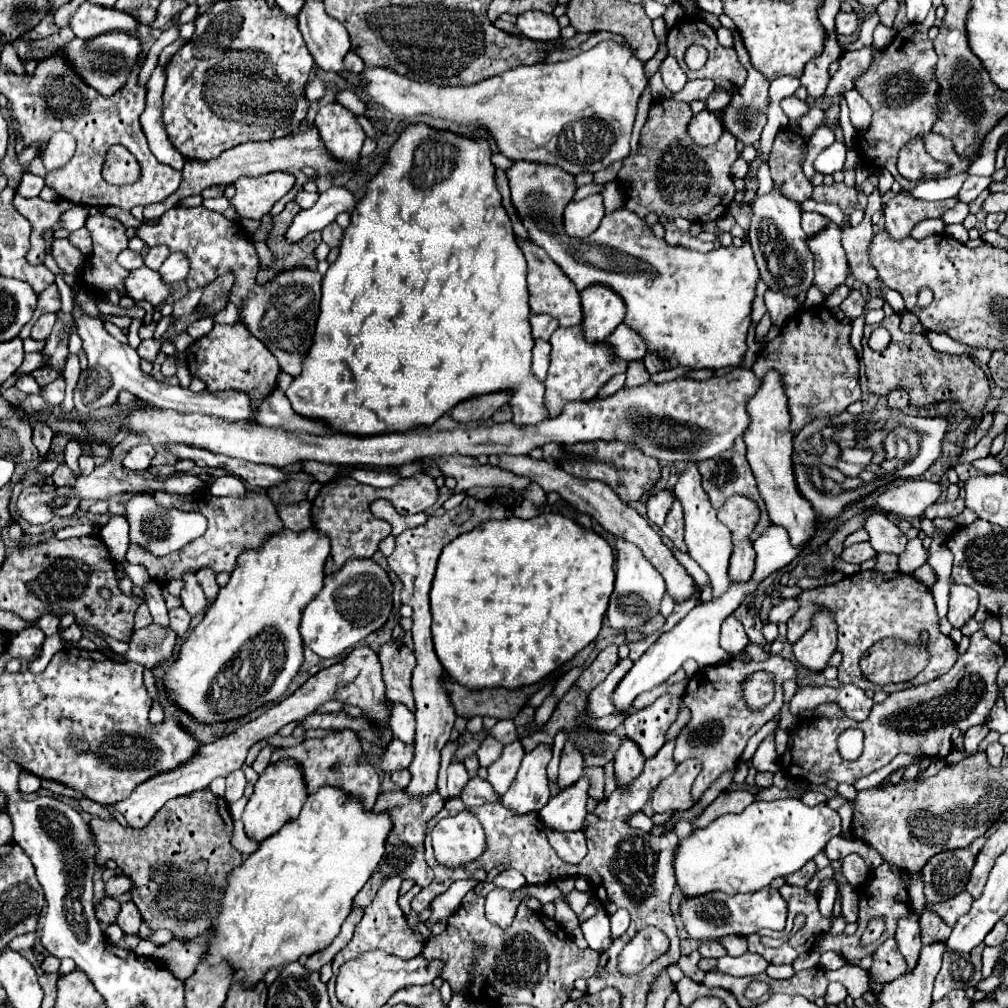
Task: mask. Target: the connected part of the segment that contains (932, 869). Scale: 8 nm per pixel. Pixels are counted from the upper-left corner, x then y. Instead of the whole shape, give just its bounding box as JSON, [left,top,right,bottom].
[922,837,984,903]

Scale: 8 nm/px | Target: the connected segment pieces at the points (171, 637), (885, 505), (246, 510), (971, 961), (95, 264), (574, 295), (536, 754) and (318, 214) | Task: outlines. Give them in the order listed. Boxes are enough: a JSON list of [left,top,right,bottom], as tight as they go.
[[124,623,176,669],[878,479,942,517],[128,489,284,583],[934,943,984,1001],[80,213,128,297],[516,237,582,327],[502,745,552,815],[286,187,356,243]]

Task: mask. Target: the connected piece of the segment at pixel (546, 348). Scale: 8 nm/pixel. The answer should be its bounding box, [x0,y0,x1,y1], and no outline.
[532,339,550,381]

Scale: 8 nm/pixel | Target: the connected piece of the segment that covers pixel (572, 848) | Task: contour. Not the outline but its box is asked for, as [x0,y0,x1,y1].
[546,829,588,864]

